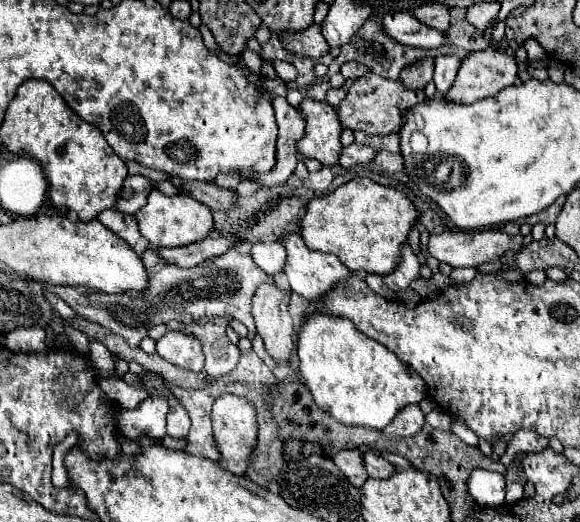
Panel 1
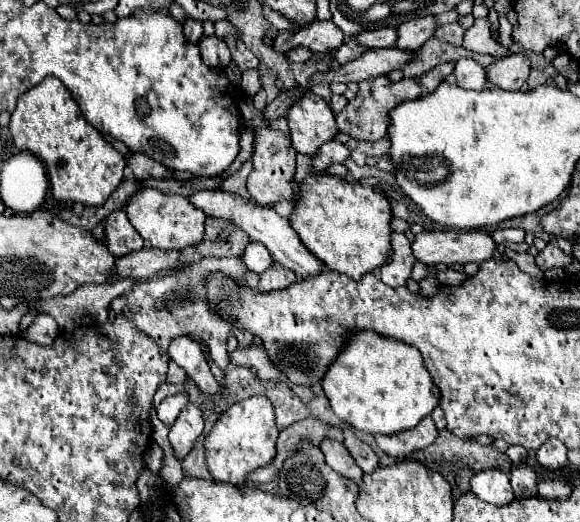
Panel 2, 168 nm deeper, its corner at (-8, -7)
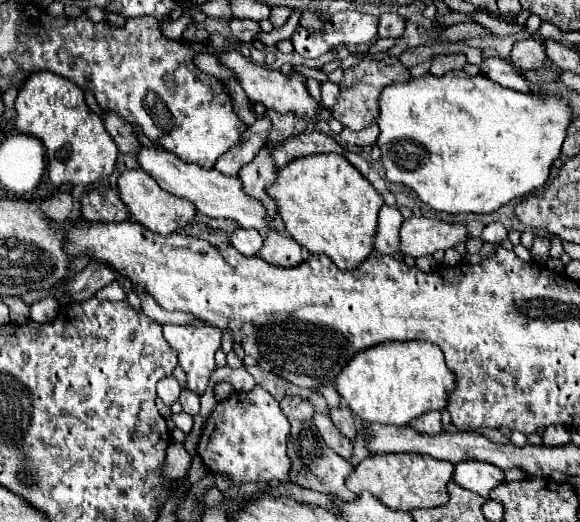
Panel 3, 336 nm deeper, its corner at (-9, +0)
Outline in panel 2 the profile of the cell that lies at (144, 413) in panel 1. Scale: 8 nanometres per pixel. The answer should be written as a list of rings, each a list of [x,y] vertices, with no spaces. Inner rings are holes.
[[[177,393],[177,395],[171,395],[167,397],[159,407],[157,407],[157,417],[167,425],[171,427],[173,421],[177,419],[177,415],[181,413],[181,409],[189,403],[189,399],[183,395],[183,393]]]

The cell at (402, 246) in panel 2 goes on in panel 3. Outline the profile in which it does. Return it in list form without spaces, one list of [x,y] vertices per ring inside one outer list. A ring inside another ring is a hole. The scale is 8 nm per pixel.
[[[382,206],[380,216],[378,216],[378,232],[376,232],[376,242],[374,248],[382,256],[392,256],[400,258],[400,224],[402,216],[396,206]]]

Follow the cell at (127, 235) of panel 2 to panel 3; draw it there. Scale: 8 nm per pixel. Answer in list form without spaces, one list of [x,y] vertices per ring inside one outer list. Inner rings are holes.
[[[90,190],[82,196],[82,218],[86,222],[124,222],[130,218],[128,208],[112,190]]]

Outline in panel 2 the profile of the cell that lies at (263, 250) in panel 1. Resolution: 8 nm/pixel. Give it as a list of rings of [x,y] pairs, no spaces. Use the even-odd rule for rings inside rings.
[[[249,243],[241,255],[241,261],[245,263],[245,267],[249,271],[255,271],[255,273],[263,273],[265,269],[269,269],[273,265],[273,259],[271,259],[271,253],[267,251],[267,247],[263,247],[263,243]]]

